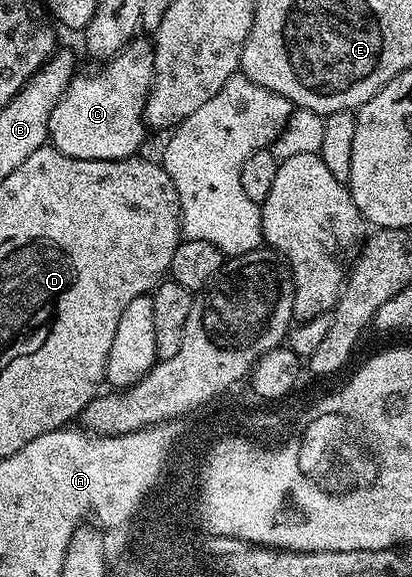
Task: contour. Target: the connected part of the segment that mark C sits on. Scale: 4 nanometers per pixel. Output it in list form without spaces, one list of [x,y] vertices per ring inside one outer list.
[[[143,36],[136,37],[114,58],[96,66],[96,70],[76,73],[61,100],[57,100],[53,116],[49,116],[50,145],[77,160],[134,158],[142,151],[139,149],[143,137],[149,134],[143,113],[151,91],[151,71],[155,68],[152,43]]]

